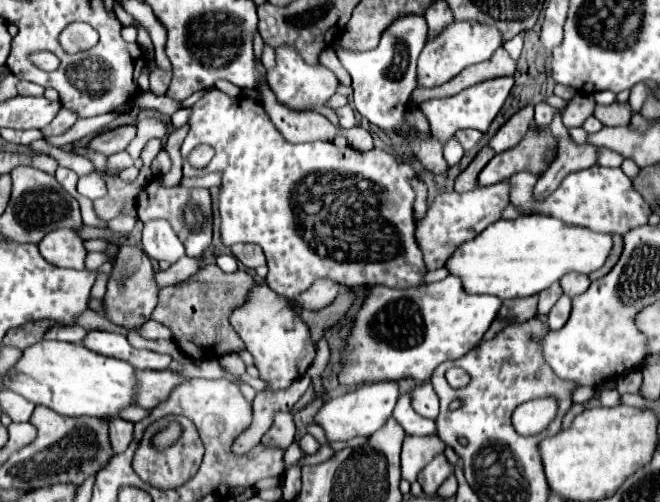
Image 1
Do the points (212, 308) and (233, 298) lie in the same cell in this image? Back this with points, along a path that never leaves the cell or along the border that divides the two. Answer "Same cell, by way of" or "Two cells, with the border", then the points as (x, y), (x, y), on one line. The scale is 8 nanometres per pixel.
Same cell, by way of (223, 304)

